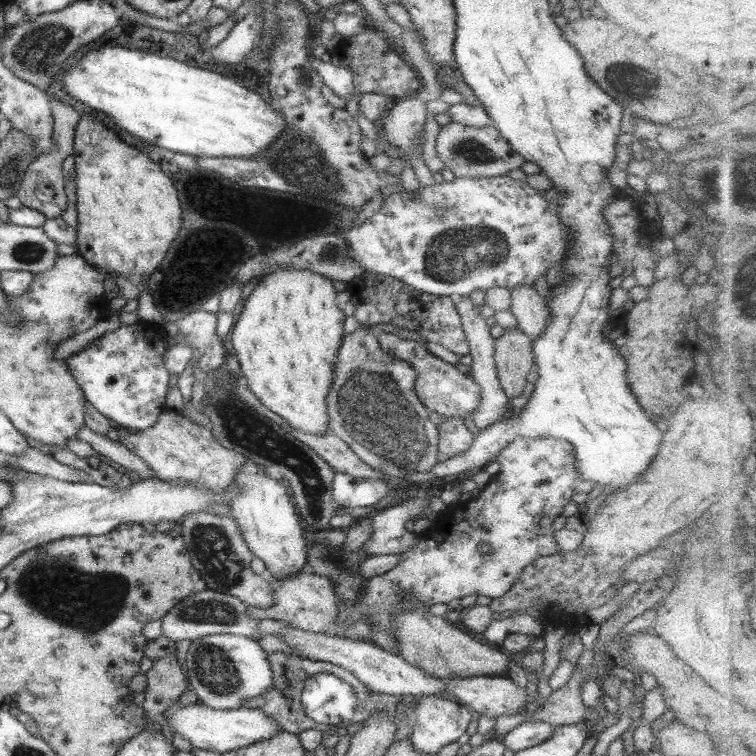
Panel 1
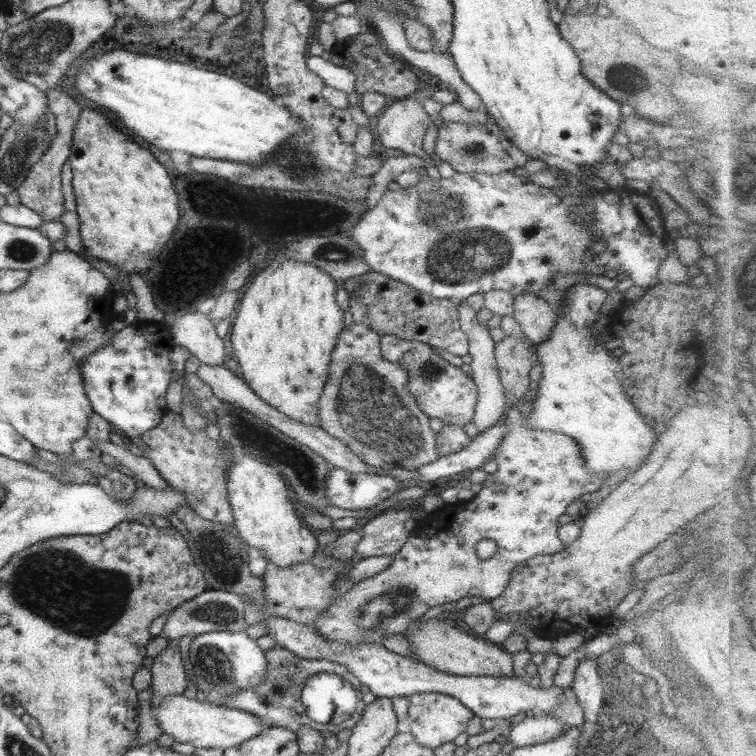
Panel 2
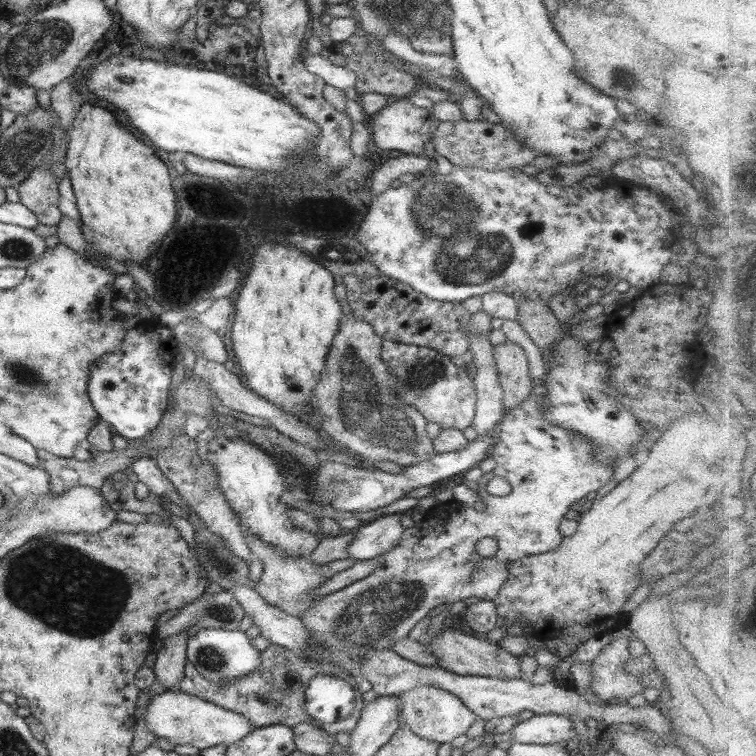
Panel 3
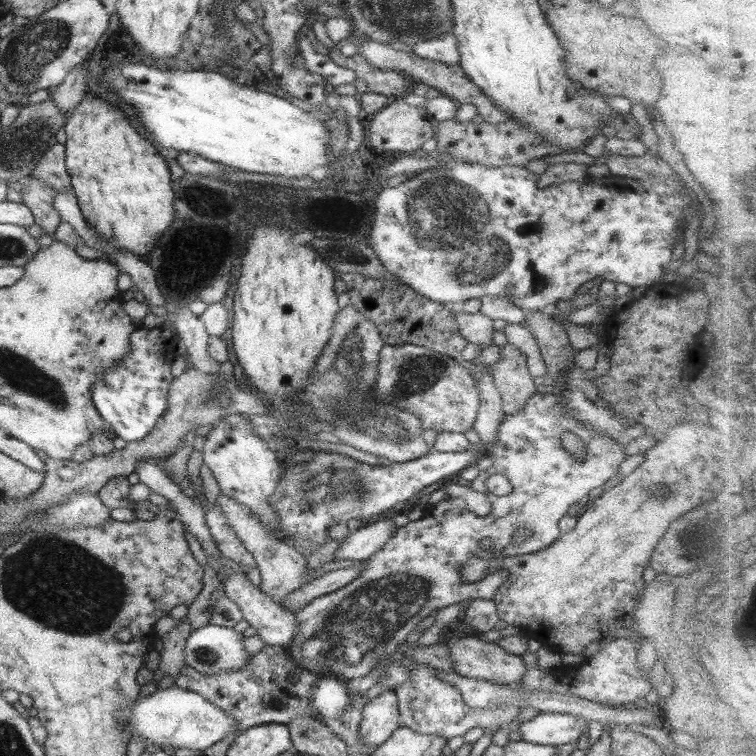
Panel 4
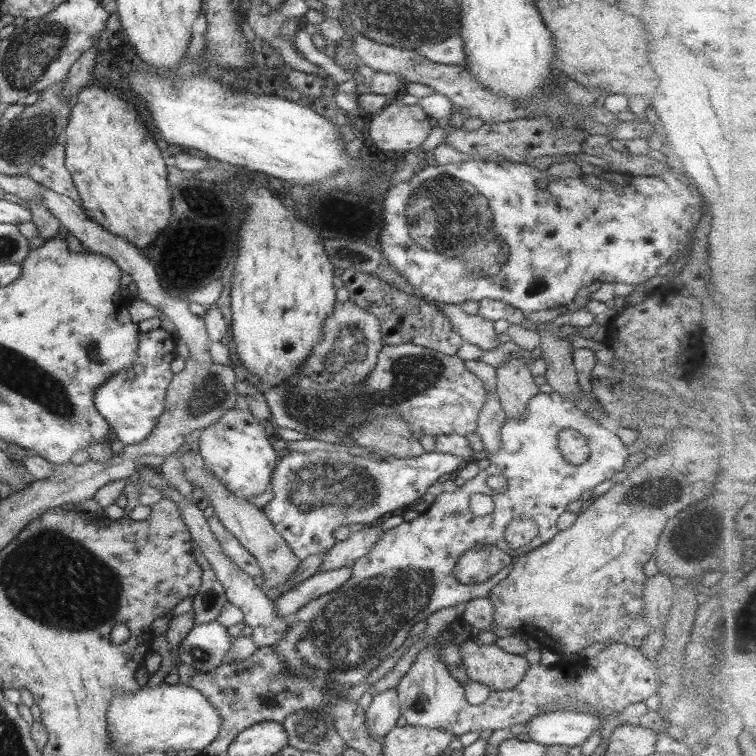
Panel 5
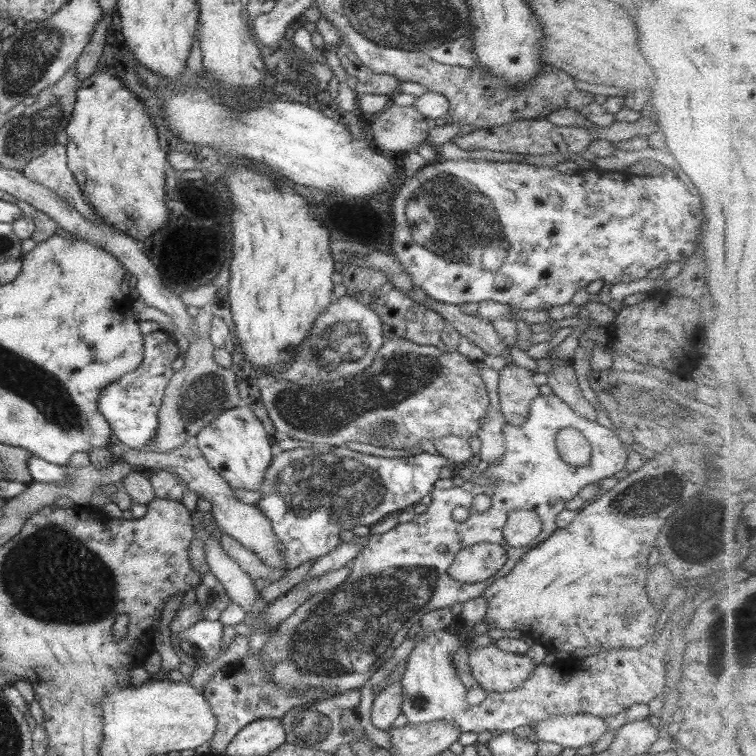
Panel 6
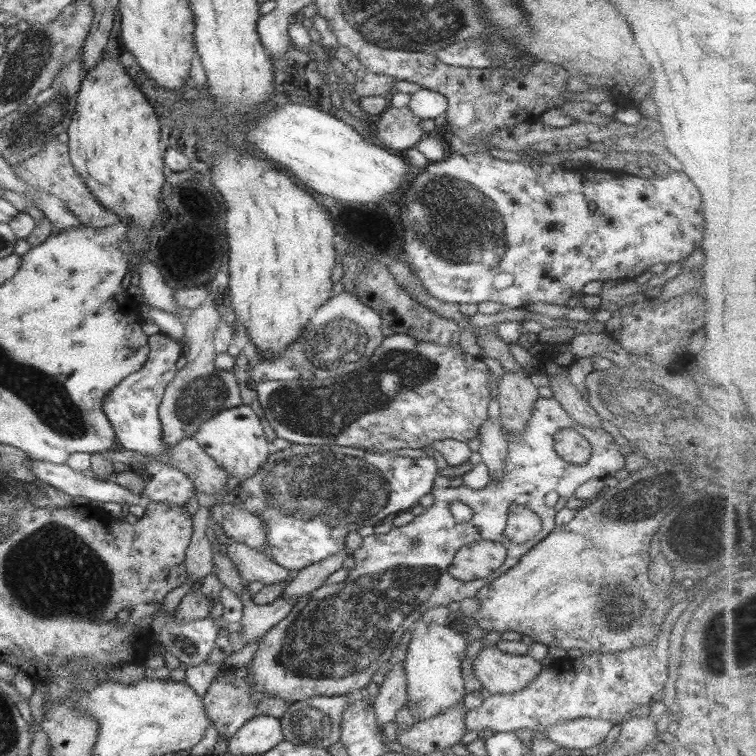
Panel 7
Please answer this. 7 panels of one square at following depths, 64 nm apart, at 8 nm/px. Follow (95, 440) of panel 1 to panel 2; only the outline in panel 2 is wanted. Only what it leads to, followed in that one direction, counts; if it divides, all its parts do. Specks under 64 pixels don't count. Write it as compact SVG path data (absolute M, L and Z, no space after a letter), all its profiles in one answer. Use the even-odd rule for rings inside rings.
M110 440L108 442L94 442L94 444L102 453L108 453L108 455L116 457L118 462L122 466L126 466L128 470L131 470L135 478L142 480L145 486L150 486L150 488L168 488L168 482L164 480L164 477L160 475L156 467L152 466L150 459L142 456L142 454L139 454L128 445L116 445Z

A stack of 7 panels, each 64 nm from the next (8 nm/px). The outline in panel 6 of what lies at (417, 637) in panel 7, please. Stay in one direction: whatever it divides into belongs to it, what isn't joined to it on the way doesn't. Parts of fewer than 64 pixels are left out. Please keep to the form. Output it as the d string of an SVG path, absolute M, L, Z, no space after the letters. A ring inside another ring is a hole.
M440 630L435 634L424 636L418 642L412 653L407 658L406 672L401 680L404 702L402 702L402 714L406 715L408 722L414 724L431 723L444 720L456 723L460 732L494 732L500 730L503 733L512 733L514 728L529 724L535 726L538 722L548 720L550 716L562 716L564 714L592 714L600 718L616 716L630 708L632 704L648 704L654 697L661 697L665 692L667 668L666 648L650 642L640 648L620 648L613 650L601 650L600 654L578 659L578 666L574 672L558 670L554 665L538 663L534 666L531 678L518 689L504 693L488 693L487 697L478 706L468 704L466 700L467 690L457 678L452 656L453 651L461 646L460 638L456 634L450 634L447 630Z

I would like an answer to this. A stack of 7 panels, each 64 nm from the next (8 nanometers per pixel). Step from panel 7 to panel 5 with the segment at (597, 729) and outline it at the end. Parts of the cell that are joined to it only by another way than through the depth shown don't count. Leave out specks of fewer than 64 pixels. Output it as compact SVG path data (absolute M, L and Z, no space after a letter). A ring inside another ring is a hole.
M552 711L529 719L525 726L528 738L548 746L581 746L596 732L603 720L582 711Z

